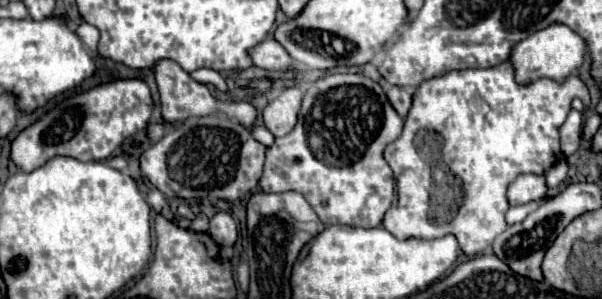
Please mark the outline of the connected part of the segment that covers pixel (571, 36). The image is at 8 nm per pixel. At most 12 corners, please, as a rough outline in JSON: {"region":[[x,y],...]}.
{"region":[[564,24],[514,44],[516,82],[562,82],[586,44]]}

